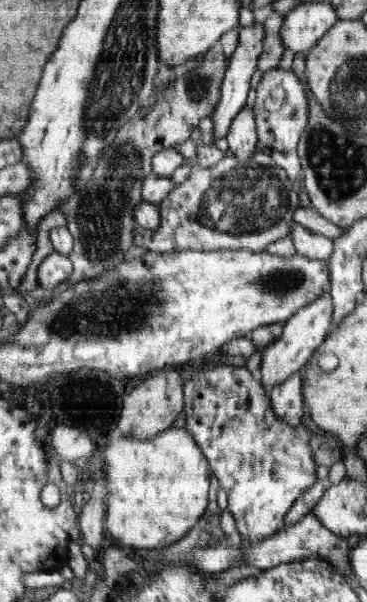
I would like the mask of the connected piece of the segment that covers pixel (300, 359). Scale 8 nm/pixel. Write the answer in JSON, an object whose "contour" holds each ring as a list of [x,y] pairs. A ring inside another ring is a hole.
{"contour":[[[324,290],[315,301],[310,302],[300,310],[296,310],[286,322],[282,323],[281,334],[270,345],[266,345],[260,360],[256,363],[260,367],[260,373],[258,373],[260,387],[266,396],[278,383],[286,381],[285,379],[289,378],[290,374],[296,370],[300,371],[308,363],[311,355],[329,333],[331,309],[334,309],[334,304],[331,300],[330,291]]]}

